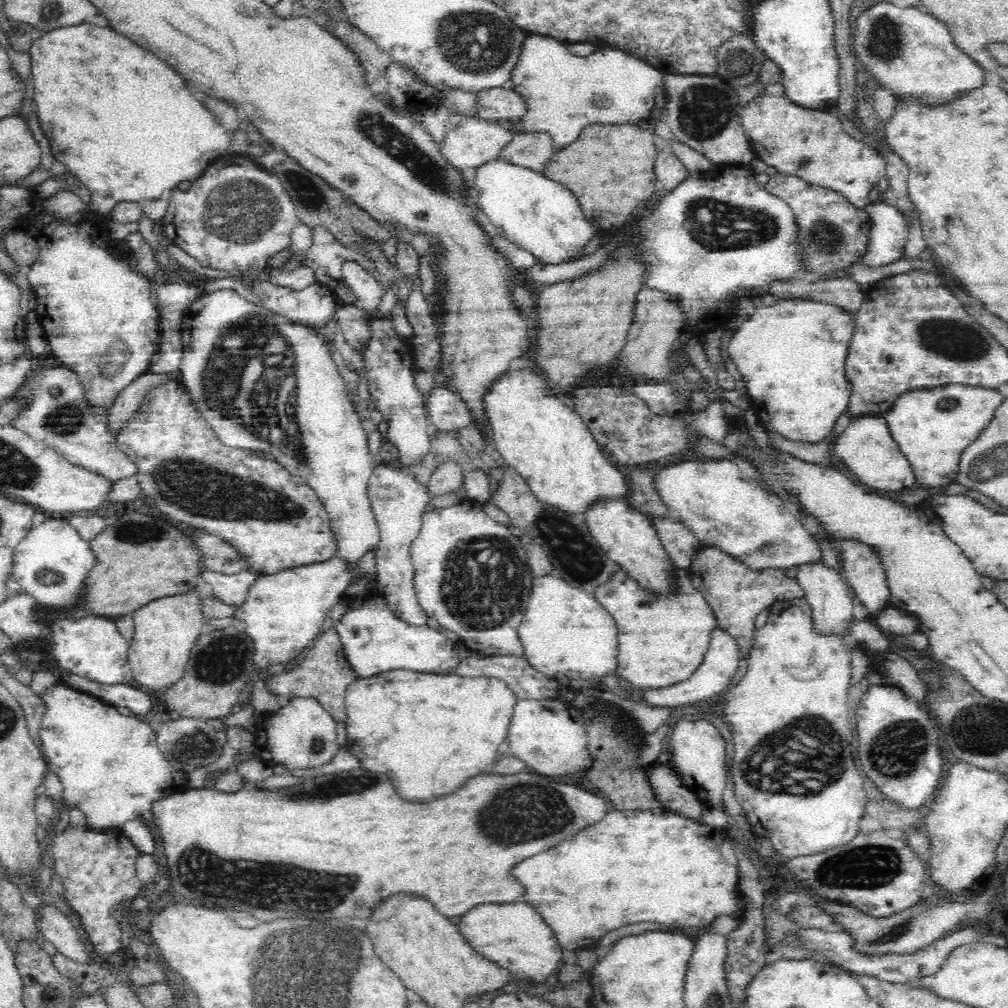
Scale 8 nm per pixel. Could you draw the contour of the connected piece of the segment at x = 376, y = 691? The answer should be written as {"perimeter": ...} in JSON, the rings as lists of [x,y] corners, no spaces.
{"perimeter":[[[391,670],[380,674],[375,674],[371,677],[358,677],[352,684],[347,686],[346,690],[346,718],[345,728],[347,729],[347,743],[344,748],[358,758],[360,768],[368,770],[370,773],[377,773],[386,776],[390,782],[394,782],[393,787],[395,793],[406,800],[406,802],[430,802],[438,796],[446,796],[452,794],[458,786],[462,786],[466,780],[470,780],[472,776],[484,772],[488,766],[494,764],[496,760],[496,752],[500,742],[506,740],[509,731],[510,721],[513,715],[513,708],[516,704],[517,698],[512,690],[510,690],[504,682],[499,678],[488,678],[487,676],[480,676],[476,678],[468,678],[460,675],[440,675],[422,673],[413,670]]]}

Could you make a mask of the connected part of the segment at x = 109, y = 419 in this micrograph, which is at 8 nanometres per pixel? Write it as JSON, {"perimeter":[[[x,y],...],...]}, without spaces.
{"perimeter":[[[149,370],[141,374],[118,394],[116,403],[113,405],[113,408],[110,408],[106,416],[106,430],[111,436],[118,436],[118,432],[122,430],[122,427],[142,404],[144,396],[146,396],[145,392],[150,387],[166,381],[164,376],[166,374],[158,374]]]}

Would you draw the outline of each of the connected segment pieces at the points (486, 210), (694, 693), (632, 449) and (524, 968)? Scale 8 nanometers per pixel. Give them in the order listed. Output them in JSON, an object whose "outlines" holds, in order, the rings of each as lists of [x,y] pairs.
{"outlines":[[[[496,158],[474,170],[474,183],[476,183],[474,189],[477,190],[477,200],[474,203],[477,208],[481,209],[484,221],[491,229],[490,231],[500,238],[514,242],[522,250],[528,250],[530,254],[534,254],[534,258],[538,262],[546,265],[574,262],[580,258],[580,254],[584,254],[582,248],[586,248],[590,244],[594,234],[600,234],[600,232],[594,232],[594,226],[584,216],[584,210],[582,210],[578,198],[574,196],[574,192],[568,190],[566,186],[550,180],[540,171],[508,164]]],[[[717,624],[711,630],[709,646],[706,654],[704,654],[702,664],[696,669],[696,674],[692,674],[690,678],[682,682],[677,682],[669,687],[666,686],[666,688],[646,690],[645,693],[642,693],[642,698],[653,707],[682,707],[706,698],[712,698],[729,686],[731,678],[738,670],[739,650],[740,647],[736,639]]],[[[596,379],[582,382],[580,388],[574,390],[569,403],[598,441],[602,453],[621,466],[641,465],[678,455],[690,446],[690,438],[694,433],[718,443],[724,442],[727,436],[727,414],[724,411],[724,397],[720,394],[716,400],[709,401],[704,410],[690,415],[689,423],[682,417],[658,416],[650,412],[646,402],[632,392],[617,385],[600,383]]],[[[523,900],[471,908],[462,915],[457,929],[475,953],[522,982],[543,985],[562,960],[563,950],[560,950],[558,942],[554,942],[554,934],[550,934],[548,926],[544,926],[540,914],[534,914],[534,910]]]]}

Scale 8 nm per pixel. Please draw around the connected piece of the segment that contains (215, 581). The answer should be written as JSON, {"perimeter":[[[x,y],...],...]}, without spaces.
{"perimeter":[[[203,569],[199,578],[212,586],[213,595],[228,606],[240,606],[246,598],[249,586],[258,576],[255,571],[242,569],[236,574],[222,574]]]}

